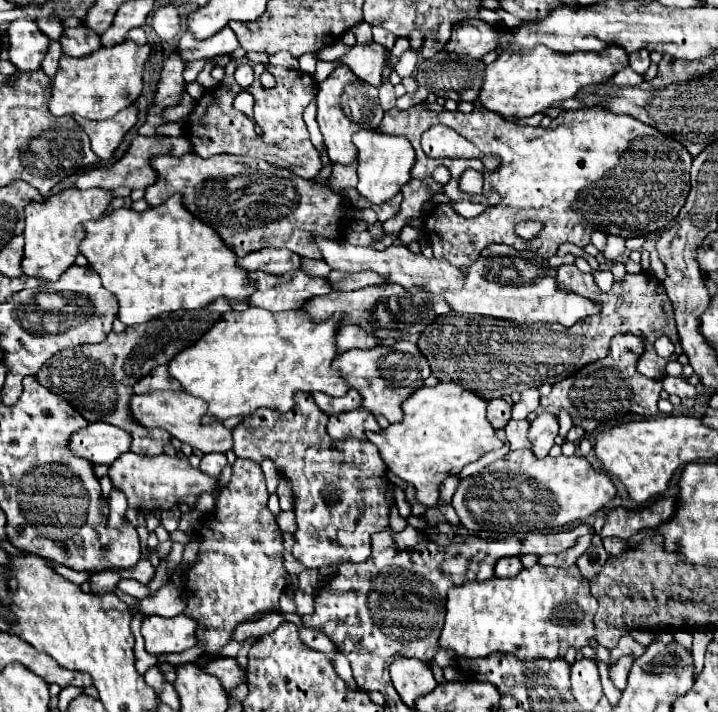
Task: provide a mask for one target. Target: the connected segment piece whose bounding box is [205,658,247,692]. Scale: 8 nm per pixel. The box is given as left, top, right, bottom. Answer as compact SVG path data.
M219 658L219 660L213 660L205 666L205 672L219 678L221 686L229 692L233 688L237 688L241 682L243 682L243 676L247 672L243 672L237 662L233 658Z

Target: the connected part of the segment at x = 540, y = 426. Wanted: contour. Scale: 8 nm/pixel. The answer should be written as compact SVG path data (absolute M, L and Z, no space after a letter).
M539 414L529 428L533 454L537 458L545 458L551 446L555 444L557 434L559 434L559 418L555 414Z

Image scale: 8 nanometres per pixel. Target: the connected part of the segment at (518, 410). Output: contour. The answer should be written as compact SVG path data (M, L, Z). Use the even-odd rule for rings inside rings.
M537 388L523 390L521 400L513 406L513 418L527 418L539 406L539 398L541 398L541 394Z

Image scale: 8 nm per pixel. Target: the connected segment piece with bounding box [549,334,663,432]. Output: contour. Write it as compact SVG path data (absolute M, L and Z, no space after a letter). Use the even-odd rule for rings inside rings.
M617 334L611 340L611 350L607 358L583 366L573 376L553 384L549 400L555 408L563 408L571 414L573 422L583 426L585 432L595 432L599 428L611 428L617 424L633 422L639 418L657 416L657 400L663 390L661 382L651 382L649 378L637 374L635 366L643 354L645 344L641 336Z

